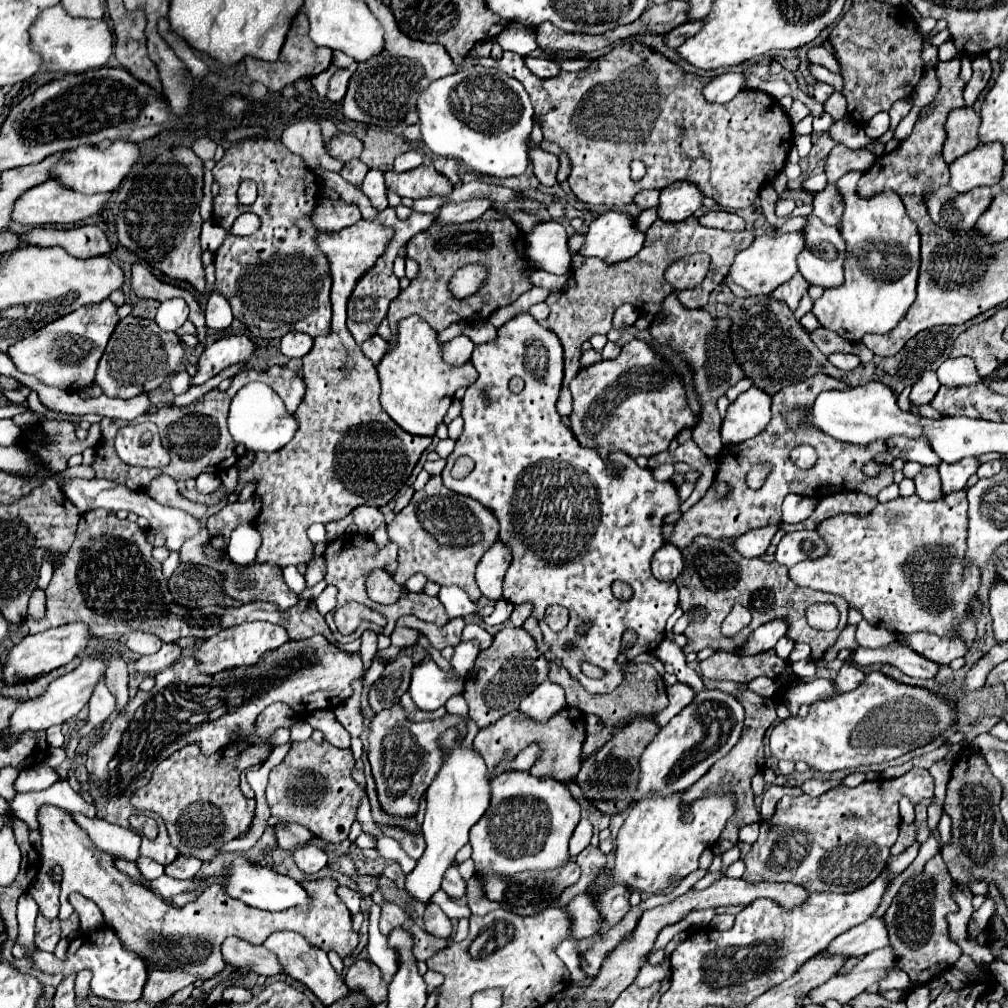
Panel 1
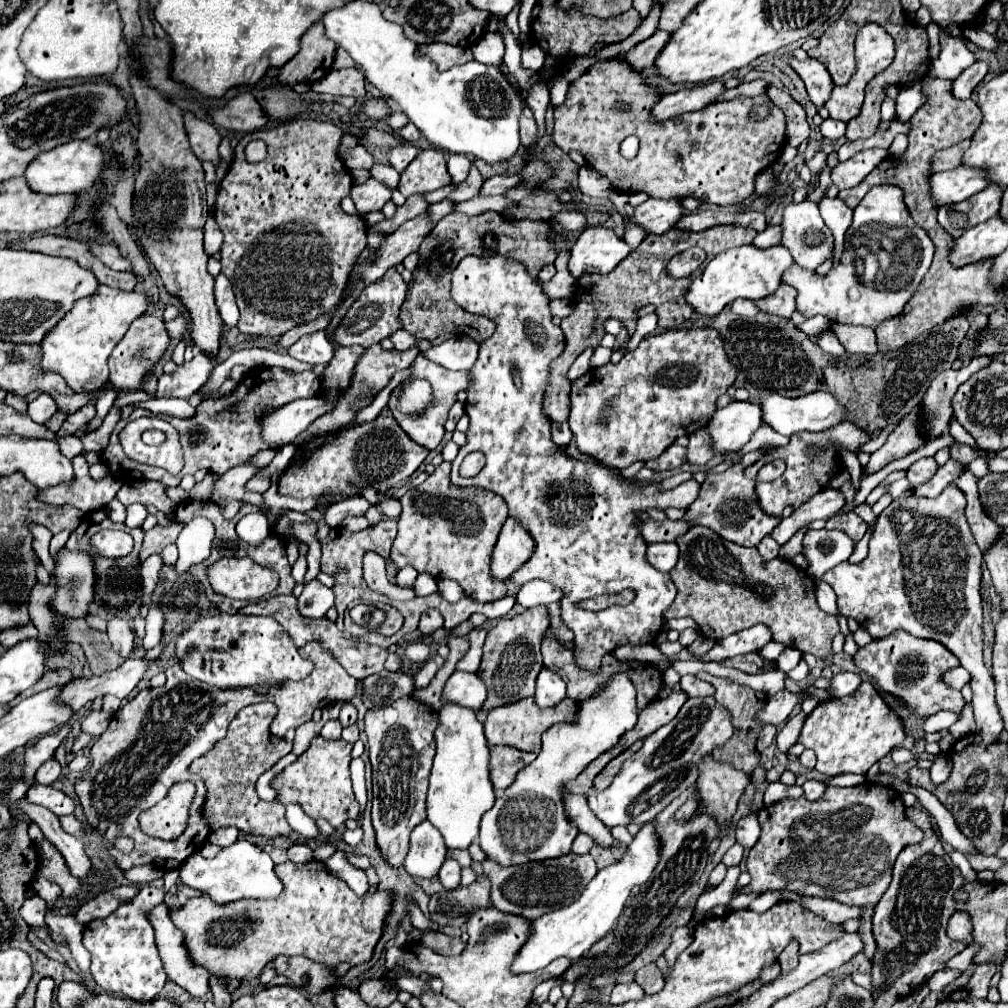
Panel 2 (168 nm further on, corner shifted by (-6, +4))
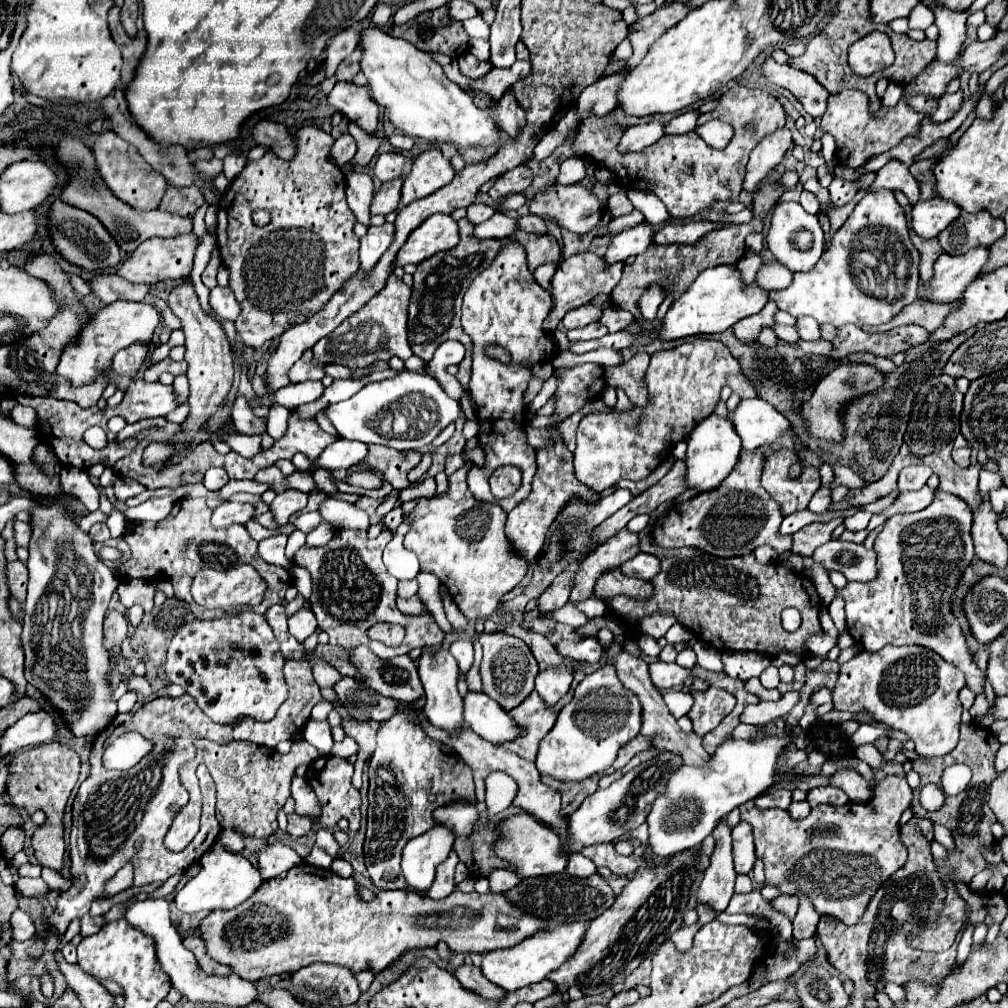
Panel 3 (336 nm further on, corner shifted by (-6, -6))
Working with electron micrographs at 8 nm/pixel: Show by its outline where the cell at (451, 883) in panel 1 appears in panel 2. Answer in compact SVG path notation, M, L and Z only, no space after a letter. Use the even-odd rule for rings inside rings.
M447 858L439 870L439 882L443 884L443 888L447 890L453 890L459 886L459 878L461 878L461 866L453 860L453 858Z

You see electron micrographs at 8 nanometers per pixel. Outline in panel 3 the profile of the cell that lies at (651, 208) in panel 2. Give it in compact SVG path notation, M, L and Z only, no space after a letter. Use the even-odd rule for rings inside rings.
M645 220L633 228L621 230L619 234L613 236L613 240L607 248L605 260L607 262L623 262L629 256L637 256L653 244L653 238L655 238L655 228L653 228L653 224L649 224Z

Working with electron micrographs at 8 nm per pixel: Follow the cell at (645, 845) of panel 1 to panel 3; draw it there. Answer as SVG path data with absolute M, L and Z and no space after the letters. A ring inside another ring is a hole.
M591 920L587 922L571 922L571 924L555 924L541 928L539 932L531 934L527 940L519 942L513 948L503 948L503 950L493 950L483 958L481 970L483 974L503 990L511 992L517 988L523 988L533 982L541 982L547 974L559 970L581 946L587 930L589 930Z

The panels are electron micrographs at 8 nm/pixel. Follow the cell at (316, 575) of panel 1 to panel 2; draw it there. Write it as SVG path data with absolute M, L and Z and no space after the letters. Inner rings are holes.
M311 580L309 584L305 584L301 596L297 598L297 610L305 618L323 618L331 606L333 606L331 588L323 586L317 580Z

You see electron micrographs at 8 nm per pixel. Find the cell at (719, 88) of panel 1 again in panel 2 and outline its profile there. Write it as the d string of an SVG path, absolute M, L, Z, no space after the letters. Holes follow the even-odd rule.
M715 80L715 82L703 84L703 86L695 86L691 90L679 90L675 94L661 96L655 102L655 106L651 108L651 120L653 122L665 122L665 120L681 116L685 112L701 110L707 104L713 104L717 94L721 94L723 90L725 90L723 82Z

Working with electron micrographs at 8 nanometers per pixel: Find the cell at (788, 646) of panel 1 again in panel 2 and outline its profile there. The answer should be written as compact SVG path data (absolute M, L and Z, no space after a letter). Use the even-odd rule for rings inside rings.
M769 642L767 646L763 646L763 650L759 650L759 656L761 656L763 660L767 660L767 662L773 662L773 660L777 660L777 656L779 656L783 650L785 650L783 644L779 644L779 642Z

